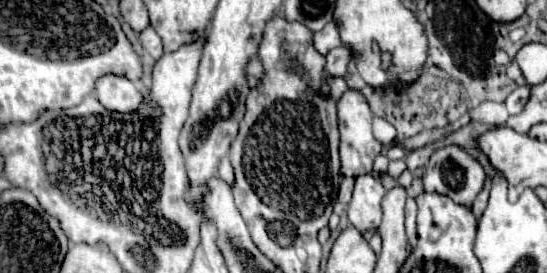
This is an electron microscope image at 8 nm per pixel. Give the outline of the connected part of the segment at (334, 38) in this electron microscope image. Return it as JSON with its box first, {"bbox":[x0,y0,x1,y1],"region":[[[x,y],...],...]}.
{"bbox":[314,22,340,54],"region":[[[334,22],[326,24],[326,28],[322,28],[320,32],[314,34],[314,46],[320,54],[328,54],[332,48],[336,48],[340,42],[340,36],[338,36],[338,28]]]}

